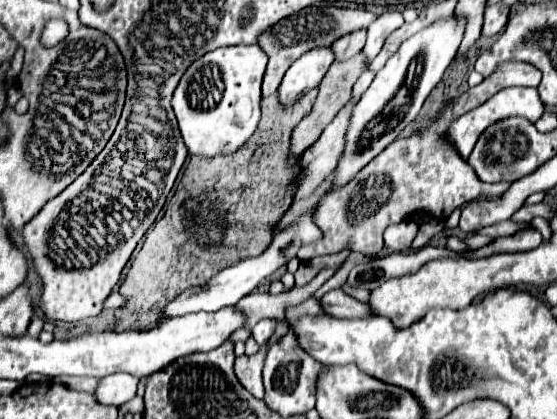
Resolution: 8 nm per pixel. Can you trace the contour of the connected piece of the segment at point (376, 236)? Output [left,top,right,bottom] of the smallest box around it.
[297,62,541,262]

